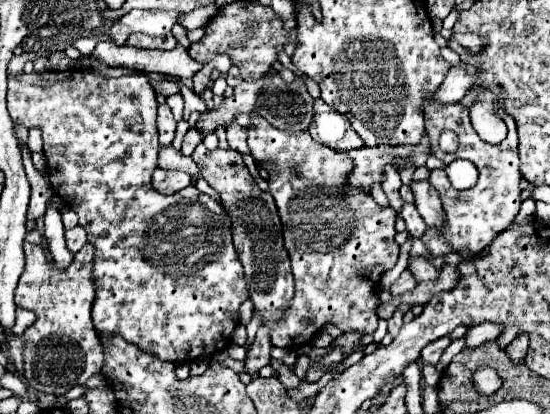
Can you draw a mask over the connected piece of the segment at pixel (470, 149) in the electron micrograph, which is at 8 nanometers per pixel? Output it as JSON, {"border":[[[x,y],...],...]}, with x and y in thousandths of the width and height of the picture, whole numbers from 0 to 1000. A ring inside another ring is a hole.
{"border":[[[776,229],[769,239],[769,268],[773,268],[773,316],[776,316],[780,341],[787,350],[787,374],[798,379],[809,399],[820,384],[853,384],[853,389],[860,389],[860,399],[871,413],[871,442],[860,457],[845,457],[845,461],[824,457],[816,447],[816,432],[813,432],[805,408],[791,408],[780,423],[780,442],[795,457],[795,466],[802,476],[802,490],[805,490],[805,510],[809,510],[809,543],[798,553],[802,568],[813,577],[813,587],[827,606],[845,601],[845,606],[867,611],[867,606],[882,601],[904,563],[918,558],[933,539],[933,529],[940,524],[944,500],[947,500],[947,437],[951,437],[951,423],[944,413],[936,292],[922,273],[904,268],[904,278],[918,292],[925,321],[907,350],[889,350],[856,307],[853,263],[842,258],[838,249],[805,254],[805,249],[795,249],[795,239],[787,239],[787,229]],[[805,312],[820,312],[835,326],[835,360],[831,360],[827,374],[805,370],[798,360],[795,341],[798,341],[798,321]]]}

